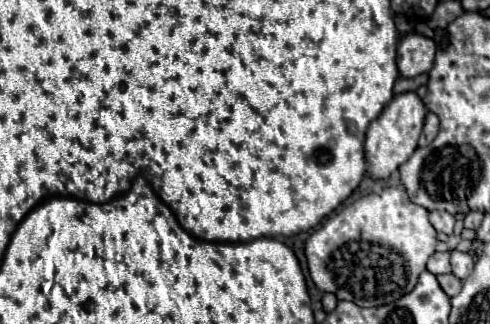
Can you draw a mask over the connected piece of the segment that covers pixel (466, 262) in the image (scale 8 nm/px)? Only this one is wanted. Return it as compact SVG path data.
M454 250L450 254L452 254L452 274L456 278L460 278L460 280L466 280L470 276L470 272L472 272L472 266L474 266L472 258L468 254L464 254L464 252L458 252L458 250Z

